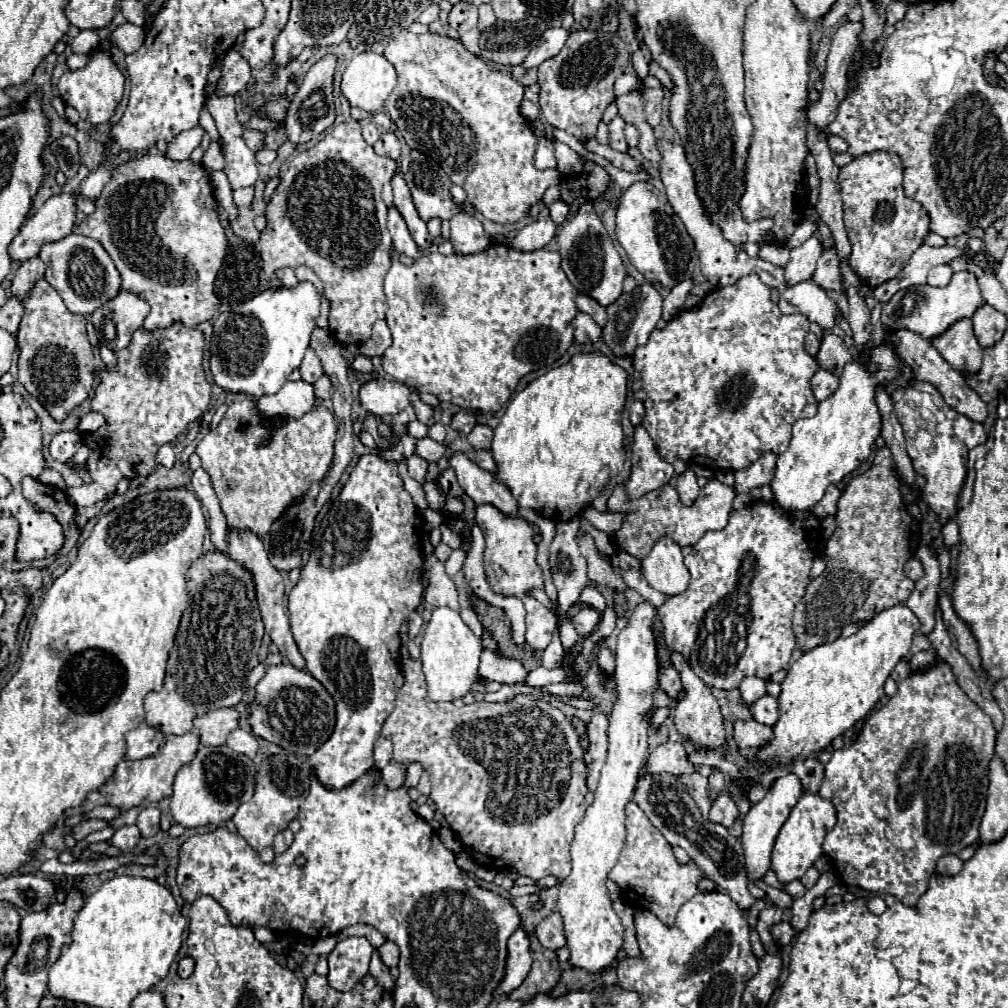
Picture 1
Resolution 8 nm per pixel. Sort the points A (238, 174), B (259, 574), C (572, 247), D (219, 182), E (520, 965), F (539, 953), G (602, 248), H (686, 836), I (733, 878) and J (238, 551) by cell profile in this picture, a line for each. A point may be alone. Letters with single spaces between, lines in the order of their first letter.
A
B J
C G
D
E
F
H I

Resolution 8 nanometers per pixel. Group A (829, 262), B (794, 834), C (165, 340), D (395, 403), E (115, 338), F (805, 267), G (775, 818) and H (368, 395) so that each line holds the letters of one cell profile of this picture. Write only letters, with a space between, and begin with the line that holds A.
A
B
C
D H
E
F
G

